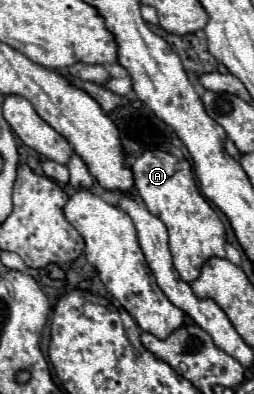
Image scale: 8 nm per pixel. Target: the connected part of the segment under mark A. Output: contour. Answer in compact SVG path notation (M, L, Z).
M145 151L131 165L131 171L135 189L145 207L155 217L159 217L169 231L173 265L183 281L195 281L199 277L197 269L201 269L209 257L225 257L225 227L215 209L201 195L193 177L191 163L187 159L177 159L165 151Z

